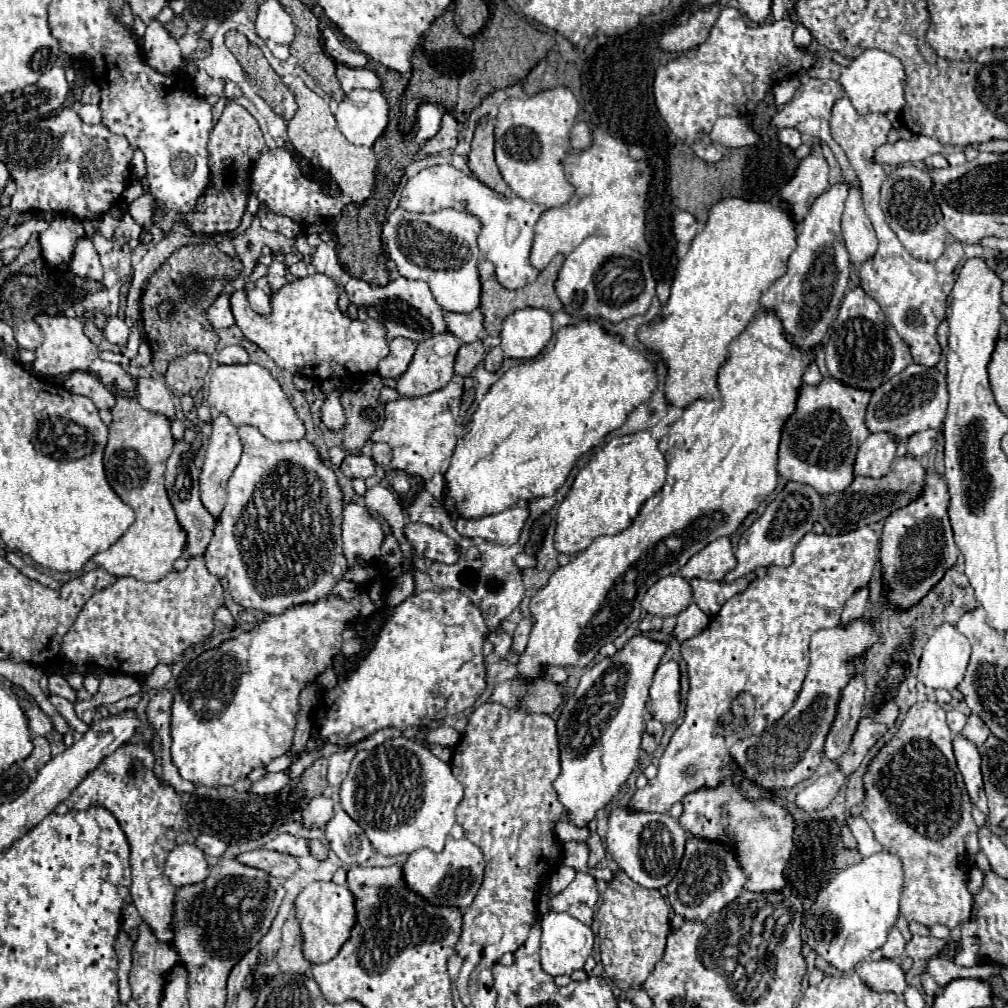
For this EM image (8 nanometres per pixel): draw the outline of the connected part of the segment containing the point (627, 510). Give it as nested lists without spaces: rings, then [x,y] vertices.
[[[638,431],[610,439],[582,467],[570,493],[558,507],[554,547],[560,553],[576,555],[600,535],[616,535],[632,525],[642,503],[654,497],[666,481],[666,459],[650,431]]]

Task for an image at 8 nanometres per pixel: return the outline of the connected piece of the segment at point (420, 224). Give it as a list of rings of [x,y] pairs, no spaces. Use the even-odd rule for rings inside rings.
[[[398,207],[394,213],[388,215],[388,219],[382,225],[382,239],[390,259],[396,263],[396,271],[406,279],[426,281],[430,285],[436,303],[444,311],[454,311],[454,313],[470,313],[480,307],[480,279],[476,269],[480,263],[480,251],[476,245],[478,233],[480,233],[478,217],[472,217],[470,213],[458,209],[442,209],[424,215],[424,213],[408,213],[402,207]]]

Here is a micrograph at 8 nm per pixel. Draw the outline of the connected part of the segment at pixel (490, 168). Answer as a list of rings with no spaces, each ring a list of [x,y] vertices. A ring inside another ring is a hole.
[[[480,121],[474,131],[472,149],[468,153],[468,165],[470,171],[490,189],[496,193],[502,193],[504,197],[512,197],[510,187],[504,183],[498,165],[494,161],[494,123],[492,121]]]

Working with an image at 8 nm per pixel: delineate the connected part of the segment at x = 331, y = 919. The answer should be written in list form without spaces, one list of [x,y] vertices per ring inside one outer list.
[[[314,881],[296,897],[294,905],[296,905],[296,909],[300,909],[304,913],[302,921],[300,921],[304,957],[312,965],[330,961],[340,951],[344,941],[350,937],[350,929],[356,921],[356,909],[354,909],[352,893],[344,885]]]

